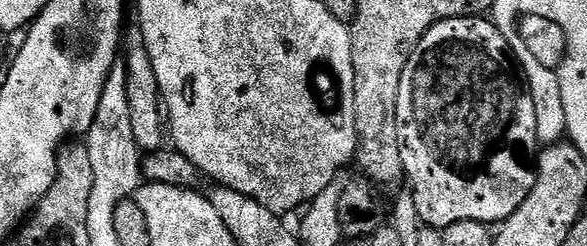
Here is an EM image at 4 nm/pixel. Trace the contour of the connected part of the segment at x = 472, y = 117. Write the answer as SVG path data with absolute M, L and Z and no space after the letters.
M461 16L451 20L442 20L436 26L429 28L408 58L408 66L404 66L404 74L400 78L396 122L398 123L398 143L402 149L402 164L406 168L409 187L414 187L412 199L418 211L418 219L423 225L439 230L445 230L456 222L480 222L498 226L520 207L524 198L528 198L534 185L536 149L539 147L536 134L536 109L532 106L532 94L526 88L525 79L515 61L511 41L506 40L504 34L500 34L493 19Z

